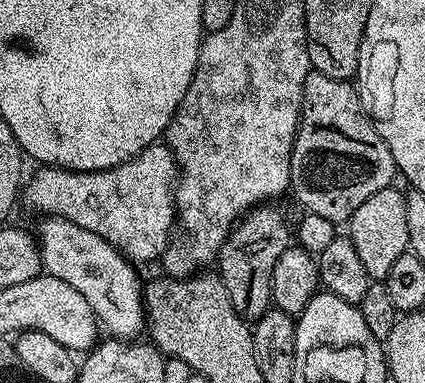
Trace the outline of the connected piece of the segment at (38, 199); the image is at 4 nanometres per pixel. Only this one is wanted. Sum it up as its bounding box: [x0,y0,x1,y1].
[23,144,179,263]

